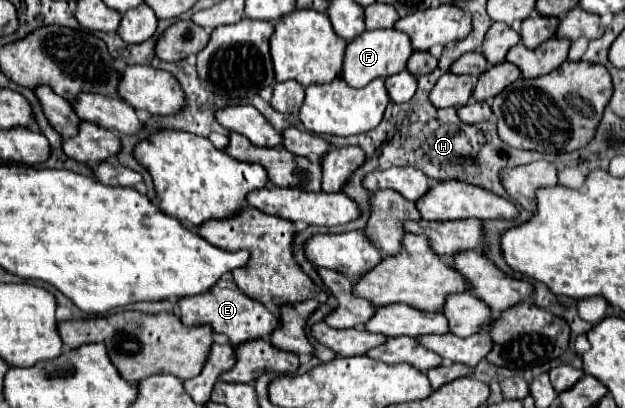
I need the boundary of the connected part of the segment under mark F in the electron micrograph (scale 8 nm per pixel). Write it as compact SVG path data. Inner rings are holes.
M388 28L388 30L366 30L358 38L354 38L348 44L348 48L346 48L342 78L352 88L364 88L374 78L388 78L392 74L398 74L398 72L406 70L406 62L408 62L408 58L410 58L412 52L414 50L412 50L410 38L404 32L396 30L396 28Z

